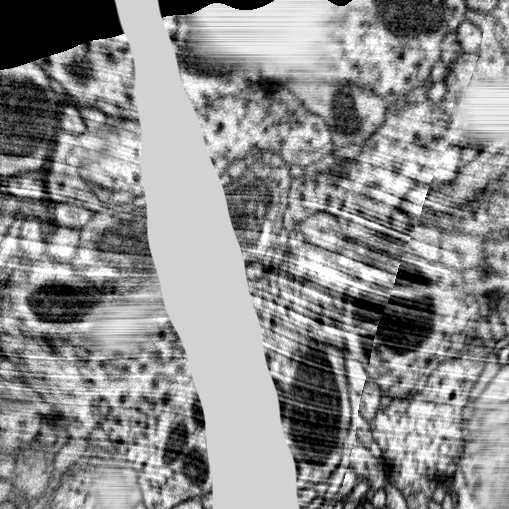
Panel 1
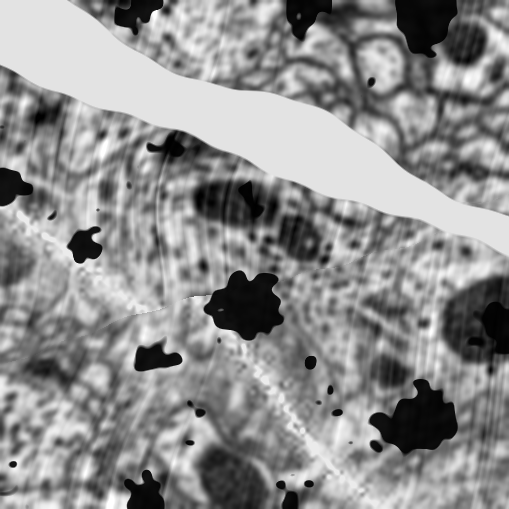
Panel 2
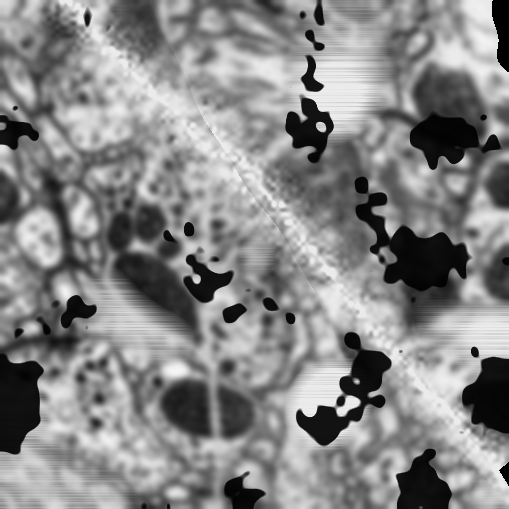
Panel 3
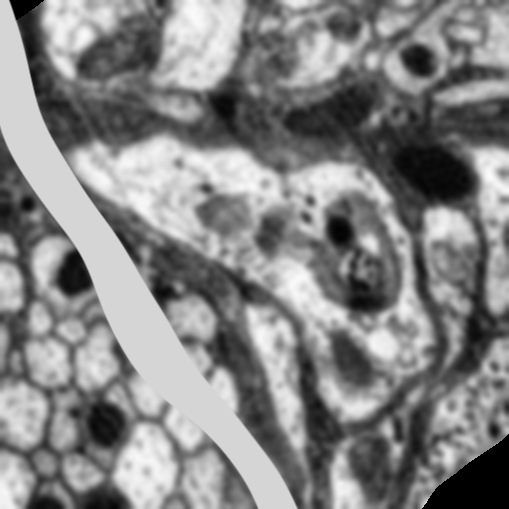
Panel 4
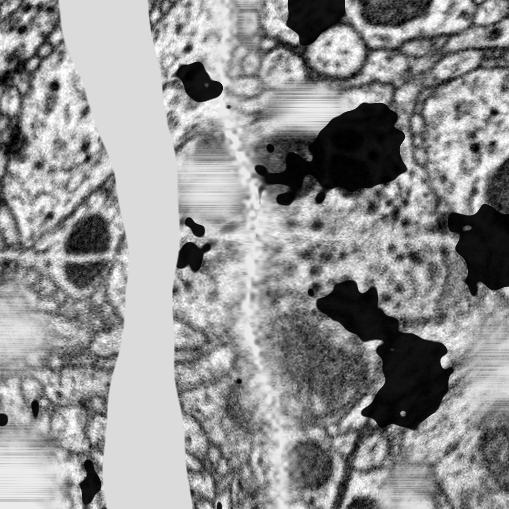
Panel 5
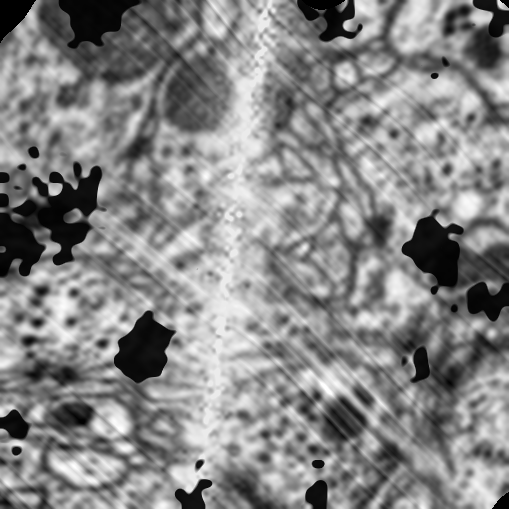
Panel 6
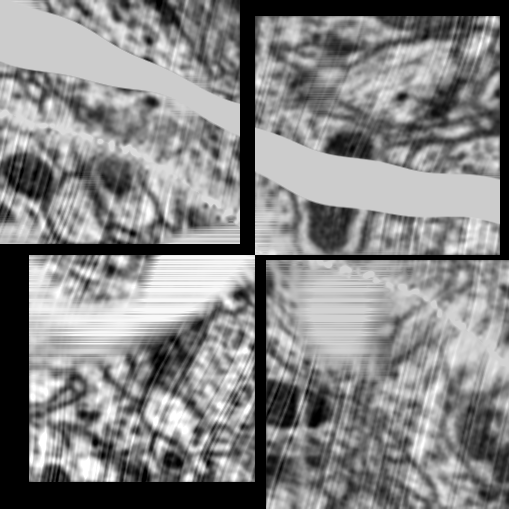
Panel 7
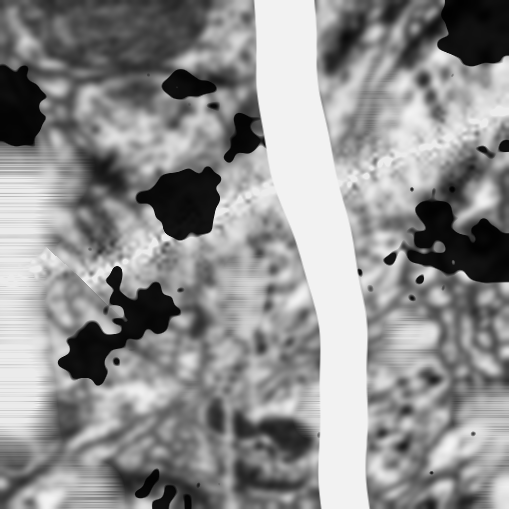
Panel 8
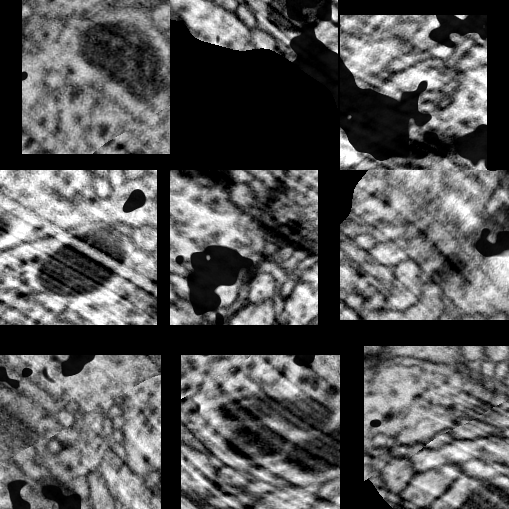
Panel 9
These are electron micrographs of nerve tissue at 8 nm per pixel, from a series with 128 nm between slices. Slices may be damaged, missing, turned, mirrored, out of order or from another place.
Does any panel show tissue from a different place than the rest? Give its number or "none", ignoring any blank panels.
4

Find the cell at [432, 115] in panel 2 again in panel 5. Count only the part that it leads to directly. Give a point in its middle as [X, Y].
[385, 66]

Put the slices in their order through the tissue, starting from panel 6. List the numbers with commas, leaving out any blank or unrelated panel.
6, 8, 7, 9, 1, 3, 5, 2

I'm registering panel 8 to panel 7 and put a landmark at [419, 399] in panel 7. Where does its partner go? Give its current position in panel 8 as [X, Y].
[109, 396]

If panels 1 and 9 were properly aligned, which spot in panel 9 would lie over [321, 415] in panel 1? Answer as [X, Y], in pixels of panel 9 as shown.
[331, 452]

